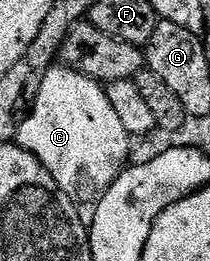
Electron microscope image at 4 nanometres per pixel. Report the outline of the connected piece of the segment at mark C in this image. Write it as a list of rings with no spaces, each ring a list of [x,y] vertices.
[[[51,67],[32,111],[16,135],[19,146],[33,153],[70,195],[102,193],[128,164],[130,135],[109,102],[106,88],[71,67]]]

